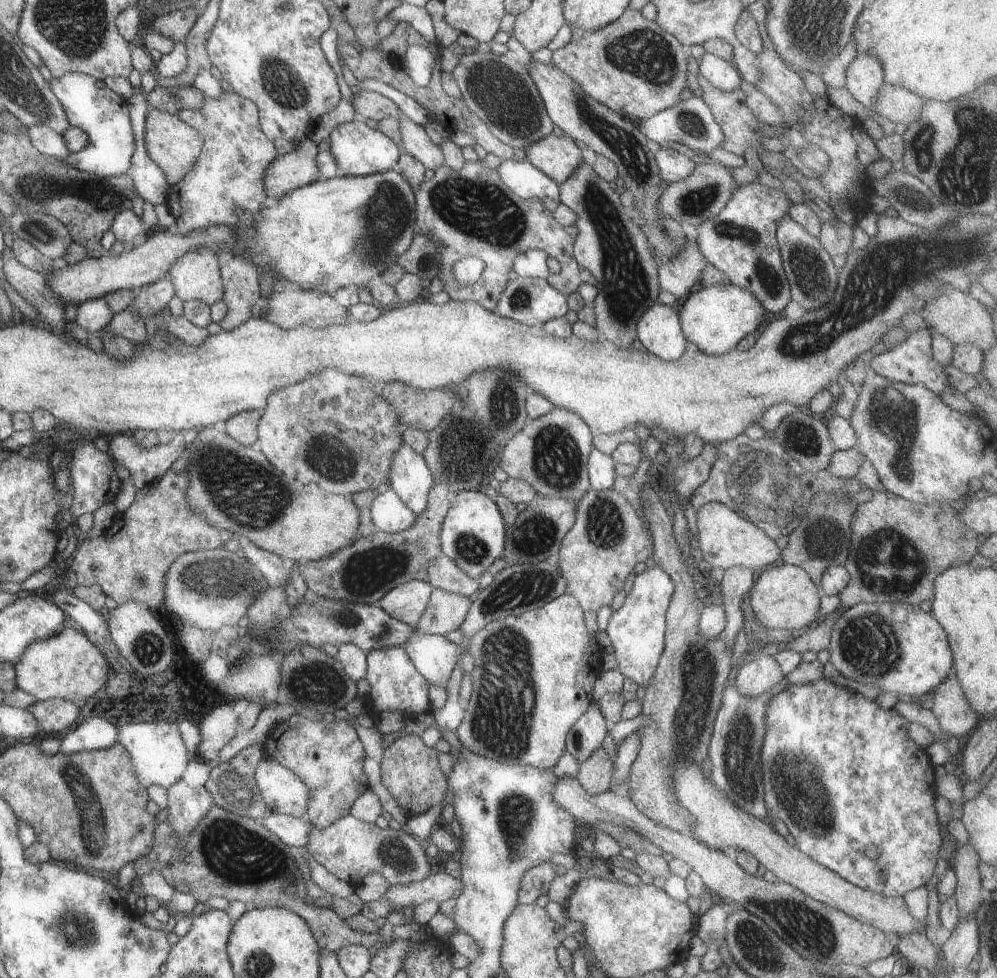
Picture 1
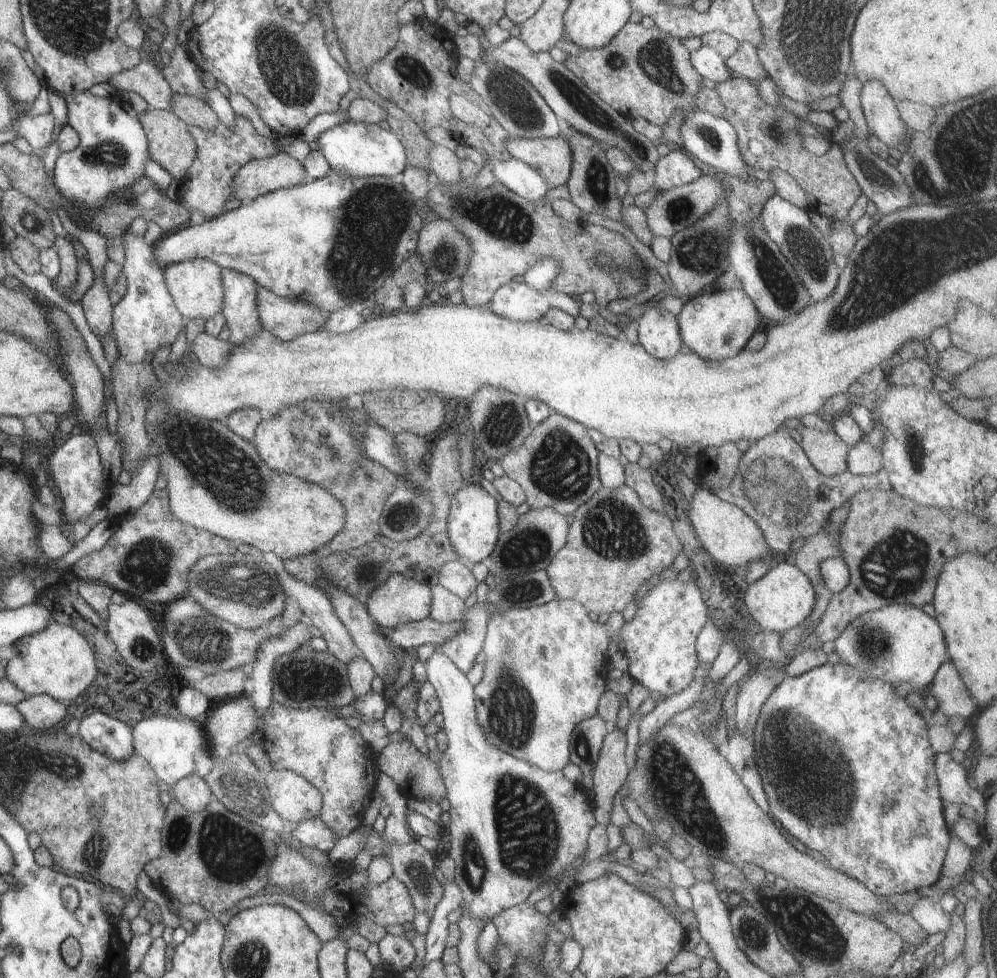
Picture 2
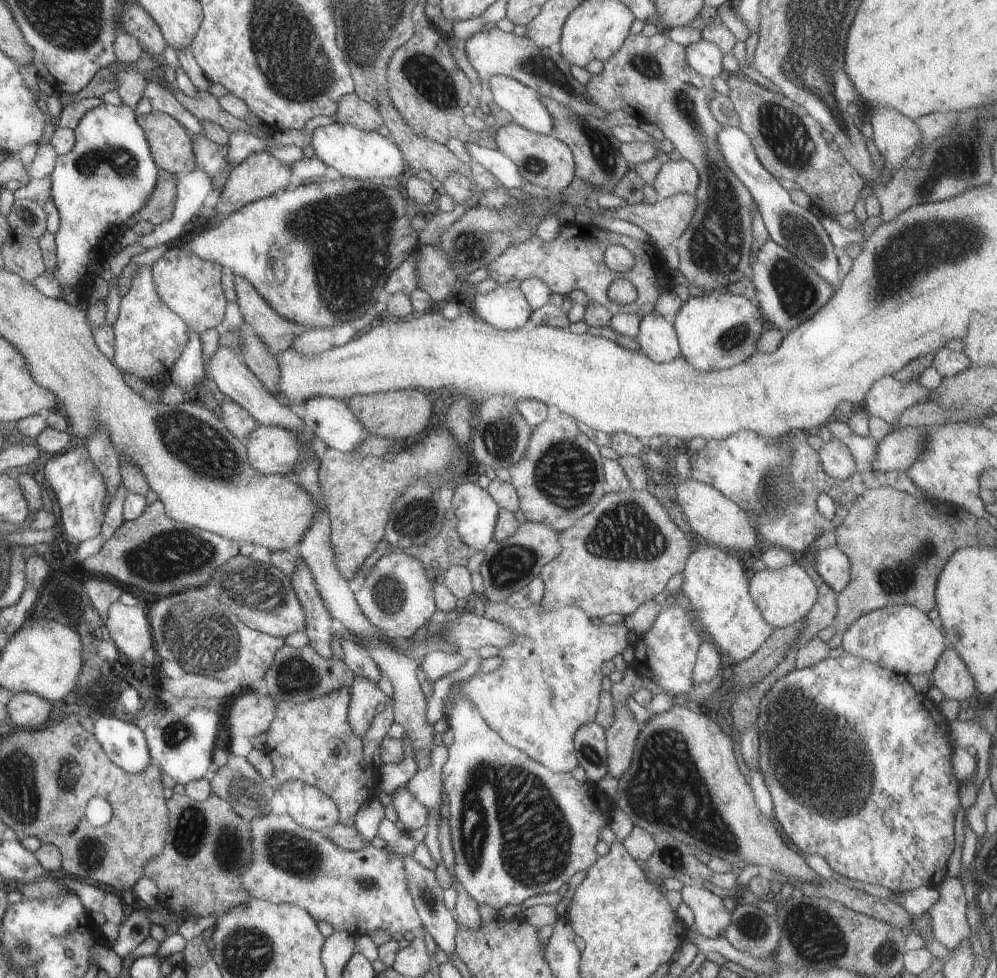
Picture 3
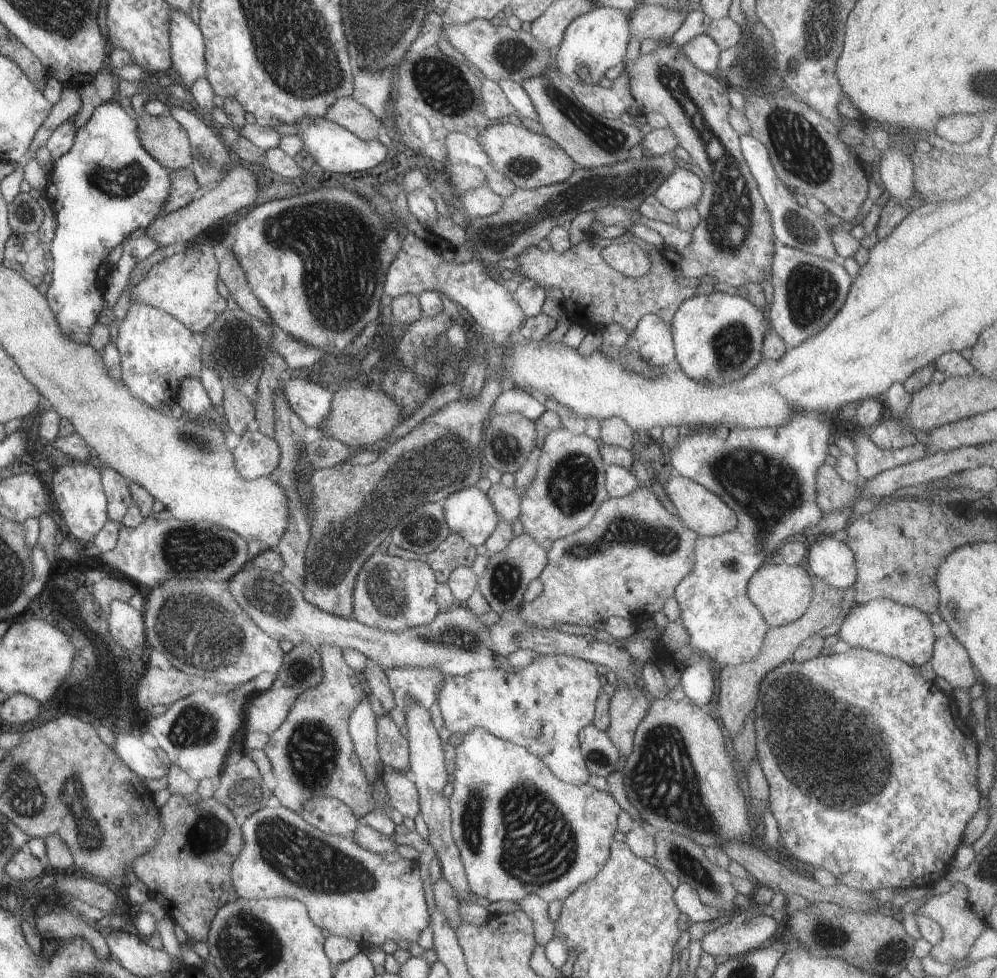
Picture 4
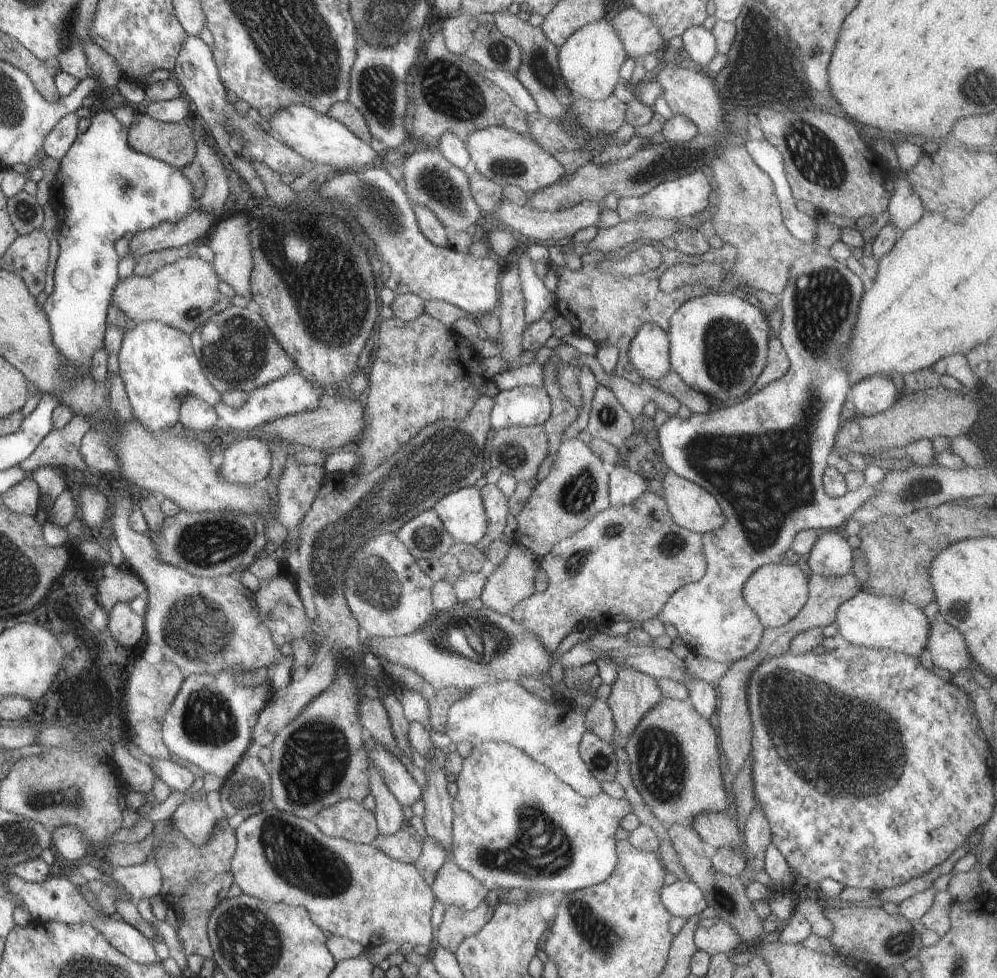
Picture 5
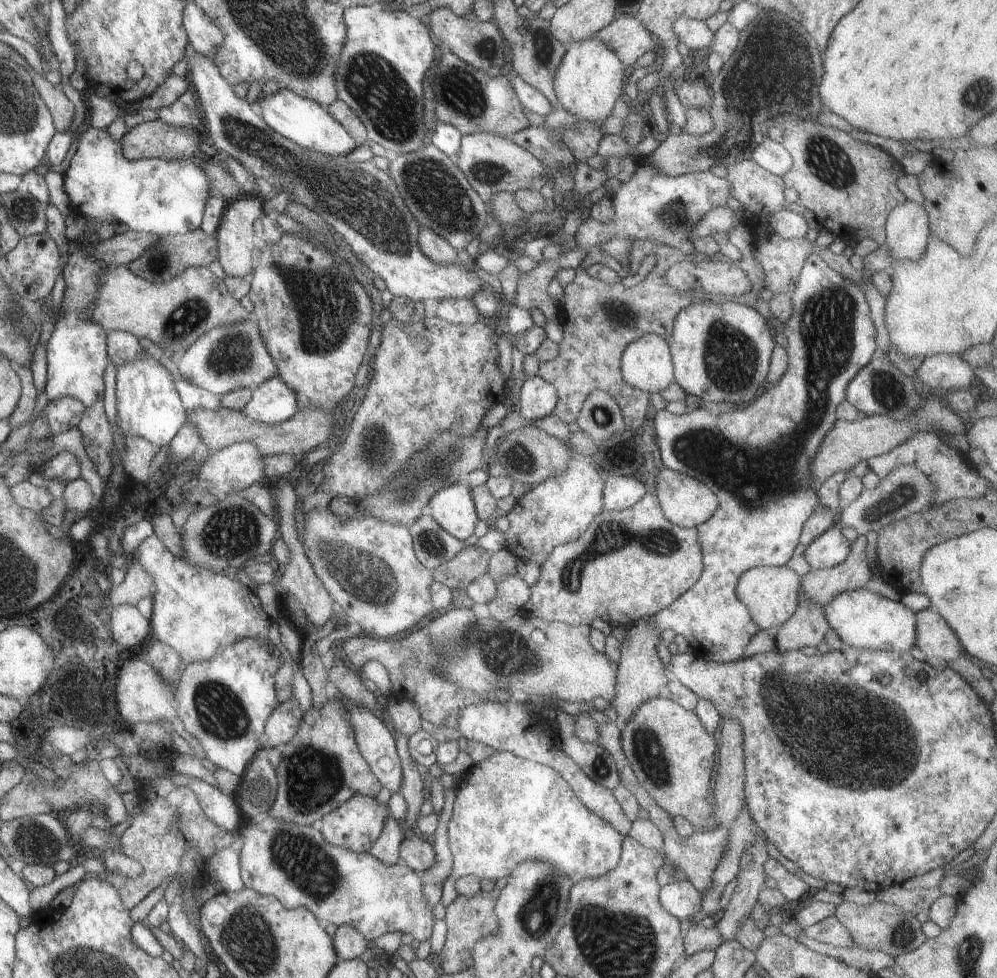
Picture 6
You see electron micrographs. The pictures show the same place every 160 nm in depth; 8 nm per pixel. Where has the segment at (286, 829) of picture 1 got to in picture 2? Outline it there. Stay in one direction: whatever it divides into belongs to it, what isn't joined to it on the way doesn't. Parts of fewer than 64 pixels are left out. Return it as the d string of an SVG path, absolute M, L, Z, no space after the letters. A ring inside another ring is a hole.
M322 819L299 822L292 833L294 840L303 846L328 852L340 838Z

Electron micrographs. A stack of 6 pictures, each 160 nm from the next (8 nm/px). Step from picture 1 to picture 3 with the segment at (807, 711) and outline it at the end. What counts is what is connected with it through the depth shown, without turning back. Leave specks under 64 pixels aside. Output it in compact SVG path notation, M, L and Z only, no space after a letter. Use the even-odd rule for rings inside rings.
M844 654L838 658L828 657L821 660L818 664L804 667L803 669L791 670L788 674L781 676L765 693L760 703L760 712L755 722L756 729L759 734L760 744L760 770L764 774L764 780L770 794L773 798L773 816L780 832L784 838L791 844L796 850L800 851L804 855L818 854L822 856L828 863L828 866L834 870L836 875L840 875L849 881L855 881L856 883L868 882L868 884L878 884L878 886L884 886L893 893L908 892L916 890L920 886L933 886L937 887L944 881L947 869L947 862L951 854L954 852L955 846L955 820L957 811L962 808L960 804L960 792L958 787L961 785L958 779L954 776L952 766L952 755L954 752L953 744L949 741L949 723L946 722L945 716L939 711L939 708L931 701L928 700L925 694L920 691L916 691L906 675L900 676L893 670L882 668L876 663L870 662L865 658L854 656L850 654Z

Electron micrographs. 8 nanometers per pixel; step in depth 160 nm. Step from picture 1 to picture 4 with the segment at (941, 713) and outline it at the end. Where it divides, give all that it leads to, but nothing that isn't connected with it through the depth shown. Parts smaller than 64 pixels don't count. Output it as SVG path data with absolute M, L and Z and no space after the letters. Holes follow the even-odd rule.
M952 633L935 640L929 661L937 676L947 680L953 688L970 689L977 680L980 680L967 650Z

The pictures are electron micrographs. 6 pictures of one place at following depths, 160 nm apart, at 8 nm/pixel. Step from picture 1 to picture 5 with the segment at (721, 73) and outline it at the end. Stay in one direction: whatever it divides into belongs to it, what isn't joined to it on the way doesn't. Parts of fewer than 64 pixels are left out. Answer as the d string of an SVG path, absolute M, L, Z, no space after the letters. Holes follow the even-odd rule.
M702 25L688 28L680 37L683 41L682 50L686 51L698 66L706 68L718 53L714 33Z

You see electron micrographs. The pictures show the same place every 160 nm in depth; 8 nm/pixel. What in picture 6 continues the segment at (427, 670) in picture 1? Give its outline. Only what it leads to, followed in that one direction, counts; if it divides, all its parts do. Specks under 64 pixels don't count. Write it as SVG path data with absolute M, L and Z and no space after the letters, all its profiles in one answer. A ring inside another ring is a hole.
M495 751L486 760L474 763L463 776L447 827L453 869L442 886L440 900L445 908L458 896L455 884L460 877L476 875L480 880L497 880L510 876L521 862L530 859L544 861L558 869L559 873L568 874L572 882L602 876L619 863L625 839L608 821L590 812L580 802L567 780L557 770L504 751Z

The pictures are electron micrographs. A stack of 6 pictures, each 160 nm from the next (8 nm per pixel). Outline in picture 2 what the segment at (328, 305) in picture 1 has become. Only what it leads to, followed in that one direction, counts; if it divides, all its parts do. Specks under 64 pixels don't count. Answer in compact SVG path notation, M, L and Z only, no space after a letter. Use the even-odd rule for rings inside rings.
M259 286L257 298L261 325L284 342L290 342L298 335L315 333L329 316L318 307L280 298L264 287Z

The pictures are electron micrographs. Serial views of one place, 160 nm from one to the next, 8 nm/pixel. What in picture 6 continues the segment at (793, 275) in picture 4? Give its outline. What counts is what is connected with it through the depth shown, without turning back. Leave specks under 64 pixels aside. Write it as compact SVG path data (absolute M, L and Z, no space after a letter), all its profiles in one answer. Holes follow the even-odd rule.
M810 253L802 267L799 279L797 280L795 289L790 293L793 302L793 313L790 320L786 323L785 335L788 339L787 361L789 366L786 372L780 378L777 385L765 386L758 396L749 404L738 407L738 411L730 413L720 412L713 413L705 409L694 409L684 414L672 414L667 409L659 410L654 416L654 426L656 429L656 442L659 448L659 455L663 466L676 472L694 477L699 481L704 481L708 488L716 494L719 500L717 511L702 524L696 527L699 543L703 554L703 571L700 578L691 586L684 594L681 594L670 606L659 610L654 616L650 616L653 620L652 624L655 629L660 632L666 629L674 630L677 634L682 634L687 638L692 654L698 655L698 658L705 658L707 661L717 663L731 663L744 658L745 648L756 632L759 631L756 623L750 618L748 607L737 597L736 585L741 574L754 567L781 567L785 562L790 560L798 550L799 538L806 520L810 514L817 509L819 502L816 488L811 484L811 474L809 464L818 452L825 434L835 425L836 408L838 404L845 400L846 389L848 383L864 368L873 358L874 350L876 350L876 326L870 317L870 307L866 302L866 297L862 288L855 285L850 279L844 278L841 274L835 273L817 253Z

